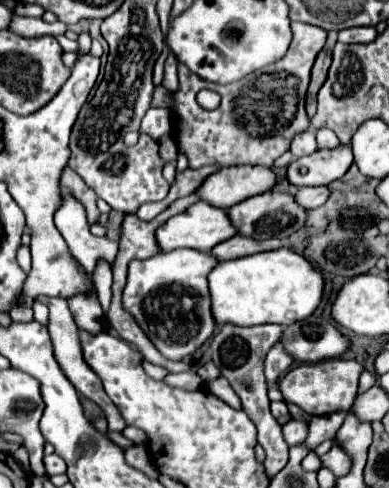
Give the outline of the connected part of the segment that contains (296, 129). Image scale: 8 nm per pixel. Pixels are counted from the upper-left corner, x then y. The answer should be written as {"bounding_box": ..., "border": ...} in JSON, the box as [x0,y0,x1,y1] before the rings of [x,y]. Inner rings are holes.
{"bounding_box":[173,22,327,168],"border":[[[293,22],[291,30],[293,30],[293,42],[289,46],[289,52],[283,56],[283,60],[279,60],[275,64],[269,64],[269,66],[241,78],[239,82],[227,84],[227,86],[201,80],[199,76],[191,74],[191,70],[187,66],[179,64],[179,90],[173,94],[175,96],[175,110],[173,112],[175,112],[175,118],[179,120],[179,124],[175,124],[177,144],[179,144],[179,150],[183,150],[187,154],[191,168],[201,168],[201,166],[207,166],[207,164],[219,164],[219,166],[235,166],[235,164],[273,166],[275,158],[279,158],[283,152],[289,150],[291,138],[309,128],[309,118],[305,114],[305,100],[309,82],[295,82],[295,78],[291,78],[291,76],[305,76],[305,78],[311,76],[313,62],[315,62],[319,50],[325,46],[327,32],[319,26],[301,24],[301,22]],[[203,88],[209,88],[209,90],[213,90],[221,96],[219,108],[205,110],[197,104],[195,94]]]}

